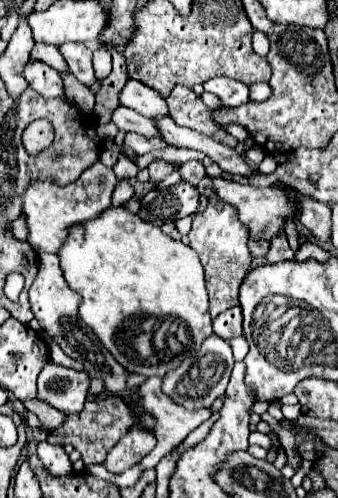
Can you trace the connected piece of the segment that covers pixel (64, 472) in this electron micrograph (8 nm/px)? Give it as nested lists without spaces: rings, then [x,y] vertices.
[[[39,443],[37,445],[37,453],[39,453],[39,459],[43,461],[45,469],[51,473],[51,475],[57,475],[57,477],[67,477],[73,473],[73,465],[65,453],[63,447],[57,447],[57,445],[49,445],[49,443]]]

